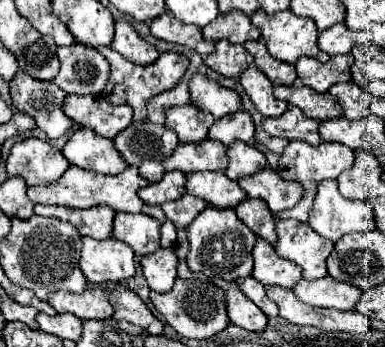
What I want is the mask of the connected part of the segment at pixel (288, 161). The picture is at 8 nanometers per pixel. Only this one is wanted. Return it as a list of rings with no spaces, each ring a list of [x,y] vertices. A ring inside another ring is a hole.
[[[290,141],[280,157],[280,163],[278,163],[278,173],[282,179],[296,179],[304,185],[304,197],[300,199],[300,203],[294,207],[294,209],[286,209],[282,213],[278,213],[276,217],[278,219],[296,219],[296,221],[306,221],[308,219],[308,213],[312,209],[312,201],[314,201],[314,195],[316,195],[316,185],[324,179],[338,179],[340,173],[344,173],[346,169],[350,169],[354,163],[354,151],[348,149],[346,145],[340,145],[340,143],[326,143],[322,141],[318,147],[312,147],[308,143],[302,143],[302,141]]]

